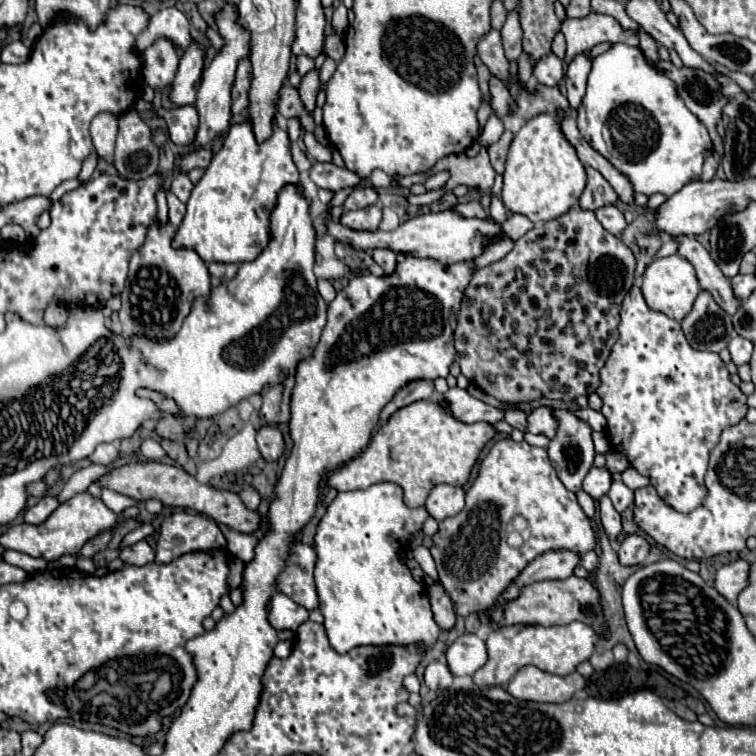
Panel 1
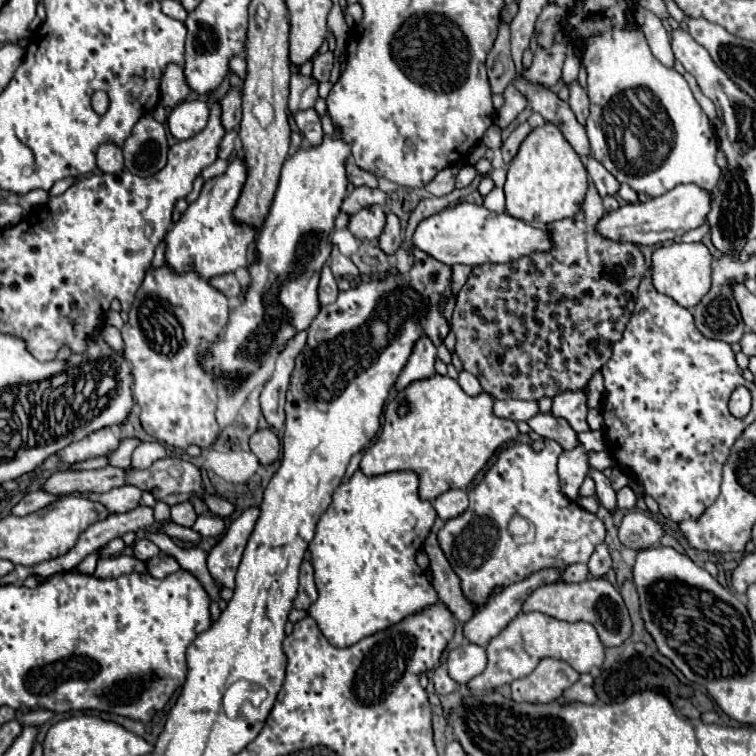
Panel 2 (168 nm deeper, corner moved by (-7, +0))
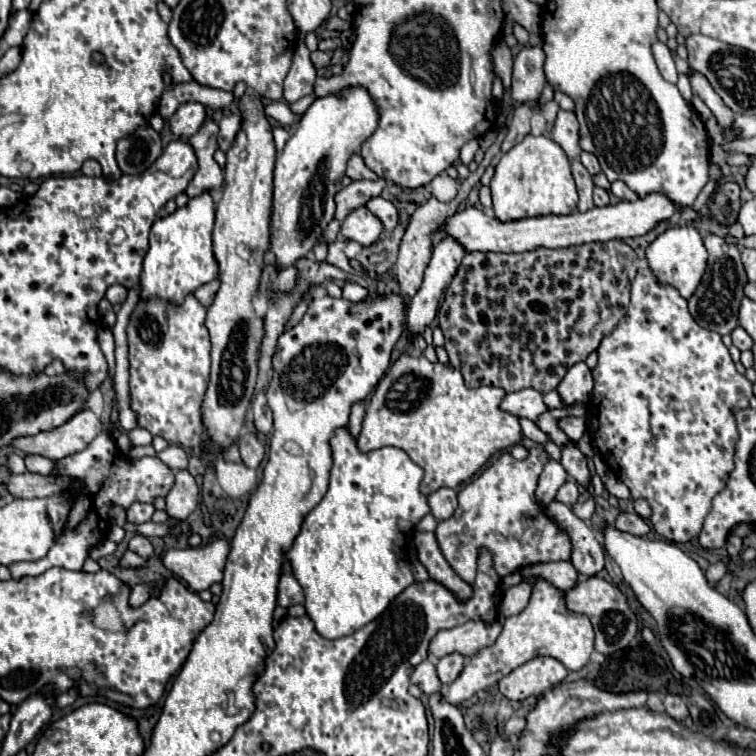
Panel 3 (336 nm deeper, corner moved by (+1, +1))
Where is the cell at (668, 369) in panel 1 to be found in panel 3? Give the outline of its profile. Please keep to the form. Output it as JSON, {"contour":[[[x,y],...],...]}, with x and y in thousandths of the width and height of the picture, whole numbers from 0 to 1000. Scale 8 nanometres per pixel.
{"contour":[[[860,354],[844,357],[841,370],[836,373],[836,394],[833,394],[833,405],[831,405],[828,418],[820,423],[820,429],[812,434],[810,442],[799,444],[799,450],[788,466],[791,466],[791,481],[783,489],[783,497],[786,497],[783,526],[786,526],[788,537],[780,537],[780,542],[786,548],[778,548],[783,585],[791,593],[791,598],[799,603],[804,619],[833,646],[836,659],[857,661],[857,667],[862,669],[862,685],[860,685],[862,698],[873,709],[878,709],[881,714],[910,717],[913,712],[923,709],[923,704],[929,701],[929,690],[942,672],[942,659],[955,648],[955,643],[960,638],[960,627],[966,627],[966,622],[971,619],[968,606],[971,606],[971,590],[976,582],[976,569],[974,569],[974,556],[971,556],[968,542],[971,540],[989,540],[989,532],[995,526],[995,505],[989,505],[984,497],[979,497],[974,492],[971,479],[963,468],[963,460],[955,455],[955,447],[950,442],[944,442],[942,437],[929,437],[929,431],[923,431],[918,426],[918,421],[913,421],[910,399],[897,389],[897,384],[892,384],[886,378],[873,378]]]}

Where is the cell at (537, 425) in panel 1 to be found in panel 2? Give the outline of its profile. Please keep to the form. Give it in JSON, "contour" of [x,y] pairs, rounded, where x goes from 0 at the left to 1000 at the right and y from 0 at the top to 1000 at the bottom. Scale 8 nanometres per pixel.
{"contour":[[[778,515],[775,517],[746,517],[733,525],[730,549],[746,552],[763,573],[778,570],[775,560],[778,546]]]}

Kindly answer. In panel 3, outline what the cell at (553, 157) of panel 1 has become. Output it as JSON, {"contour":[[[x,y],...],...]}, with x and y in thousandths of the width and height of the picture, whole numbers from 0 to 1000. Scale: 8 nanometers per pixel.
{"contour":[[[698,177],[688,190],[683,190],[675,201],[669,201],[661,217],[656,220],[648,249],[656,288],[664,294],[722,283],[746,286],[762,280],[765,270],[754,212],[746,204],[746,198],[722,180]]]}

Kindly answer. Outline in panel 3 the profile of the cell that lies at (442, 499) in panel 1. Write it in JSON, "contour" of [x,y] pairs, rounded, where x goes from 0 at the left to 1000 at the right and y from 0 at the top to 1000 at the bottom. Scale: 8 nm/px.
{"contour":[[[582,646],[574,653],[566,656],[566,669],[569,677],[574,680],[577,688],[590,688],[601,680],[606,661],[603,661],[603,648],[598,646]]]}

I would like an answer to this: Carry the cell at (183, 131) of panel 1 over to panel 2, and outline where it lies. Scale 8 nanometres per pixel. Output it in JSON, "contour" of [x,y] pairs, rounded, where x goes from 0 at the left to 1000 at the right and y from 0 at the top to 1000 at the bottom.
{"contour":[[[265,131],[243,134],[228,144],[222,155],[222,168],[233,184],[251,184],[272,168],[275,155],[278,155],[275,136]]]}

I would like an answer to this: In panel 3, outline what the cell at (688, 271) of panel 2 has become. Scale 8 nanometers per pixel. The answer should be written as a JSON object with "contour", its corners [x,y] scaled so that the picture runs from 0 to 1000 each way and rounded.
{"contour":[[[889,299],[878,310],[873,310],[857,328],[854,328],[854,344],[860,349],[860,357],[865,360],[870,376],[889,378],[899,386],[902,394],[913,394],[921,384],[921,378],[929,370],[929,362],[934,357],[937,333],[931,328],[929,312],[918,299]]]}

